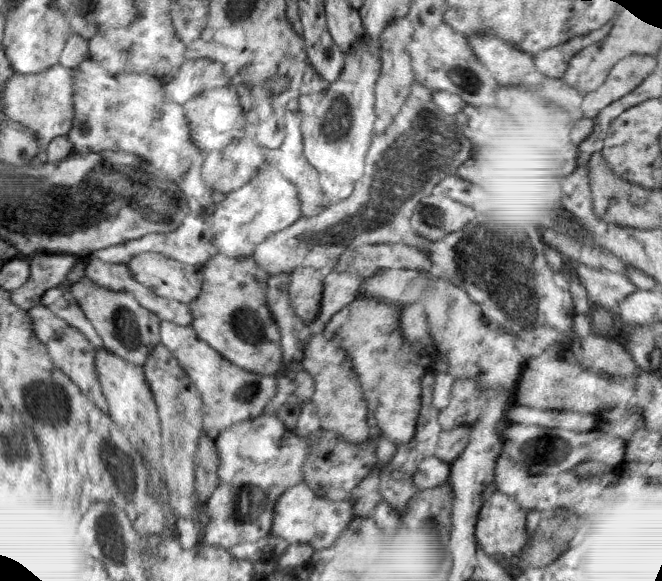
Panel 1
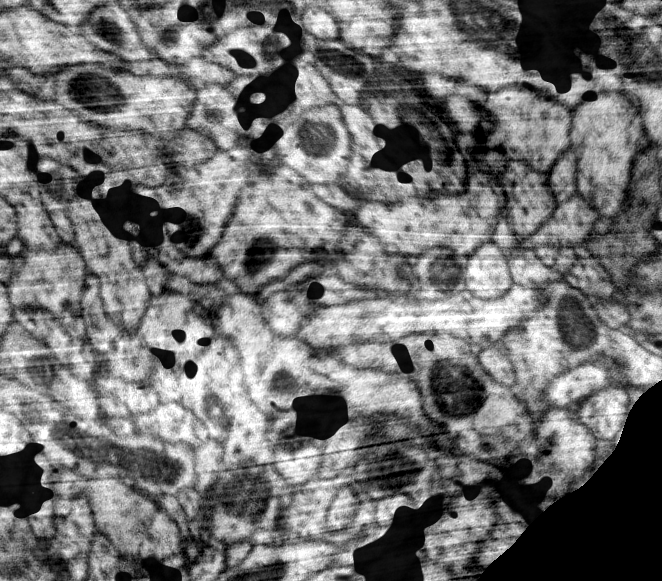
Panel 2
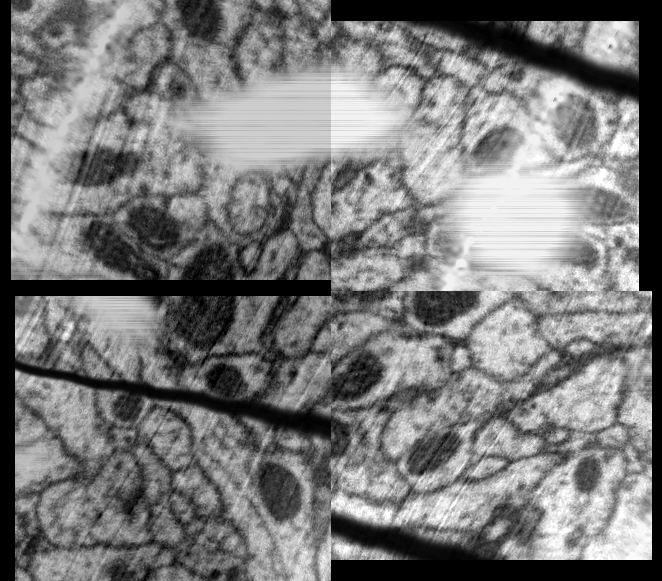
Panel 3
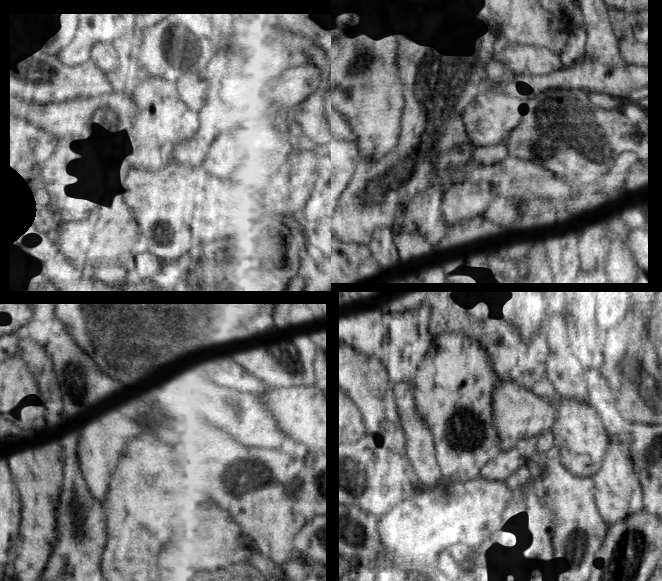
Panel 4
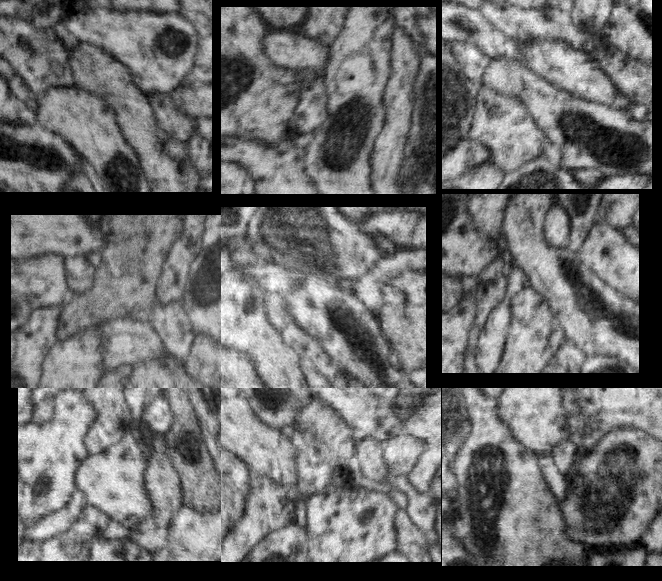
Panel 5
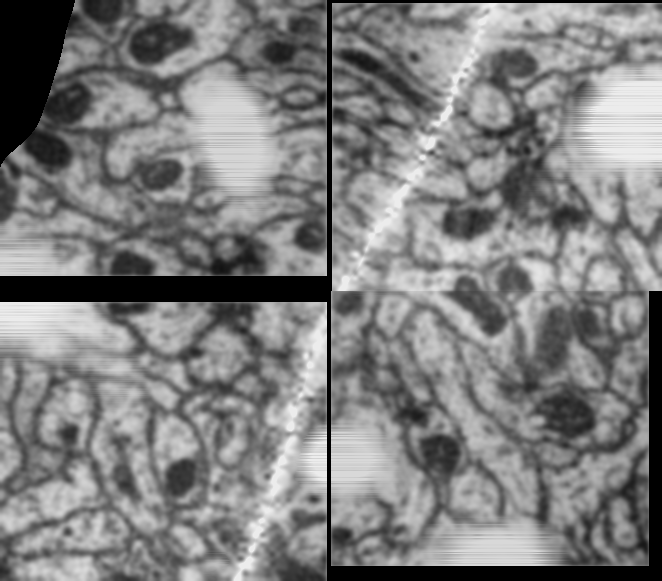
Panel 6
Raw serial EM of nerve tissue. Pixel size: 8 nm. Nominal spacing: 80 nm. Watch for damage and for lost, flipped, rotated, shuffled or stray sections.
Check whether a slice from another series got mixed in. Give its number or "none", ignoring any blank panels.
none

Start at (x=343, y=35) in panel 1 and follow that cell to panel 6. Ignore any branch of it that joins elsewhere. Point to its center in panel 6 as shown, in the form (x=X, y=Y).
(x=623, y=528)

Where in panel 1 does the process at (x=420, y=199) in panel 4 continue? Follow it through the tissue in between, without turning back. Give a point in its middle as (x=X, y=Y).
(x=341, y=291)

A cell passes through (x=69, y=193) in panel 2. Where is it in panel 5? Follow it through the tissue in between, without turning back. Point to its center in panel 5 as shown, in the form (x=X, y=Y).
(x=53, y=524)

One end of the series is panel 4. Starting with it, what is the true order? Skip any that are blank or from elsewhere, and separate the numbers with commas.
4, 1, 5, 2, 6, 3

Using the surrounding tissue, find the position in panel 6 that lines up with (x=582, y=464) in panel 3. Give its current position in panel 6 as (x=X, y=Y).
(x=308, y=216)

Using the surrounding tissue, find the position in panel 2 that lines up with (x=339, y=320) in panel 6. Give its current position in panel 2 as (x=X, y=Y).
(x=279, y=242)

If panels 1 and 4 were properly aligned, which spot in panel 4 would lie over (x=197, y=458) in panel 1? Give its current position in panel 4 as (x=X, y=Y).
(x=406, y=412)

